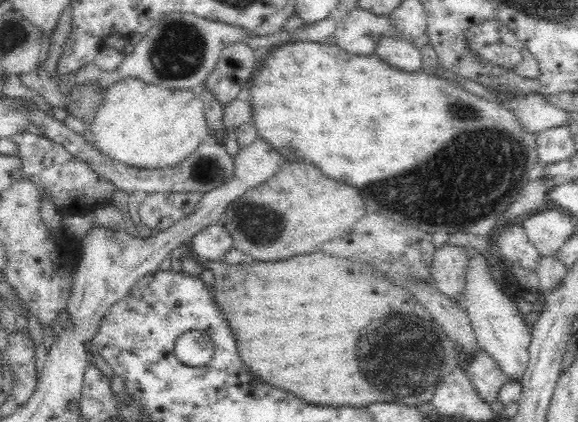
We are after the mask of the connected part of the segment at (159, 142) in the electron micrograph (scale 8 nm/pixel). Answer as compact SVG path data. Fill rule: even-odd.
M128 77L115 83L102 94L103 98L96 109L96 115L89 129L95 136L95 145L106 156L128 166L143 169L173 167L191 155L201 142L209 138L203 103L196 93L185 89L167 89L137 77Z

